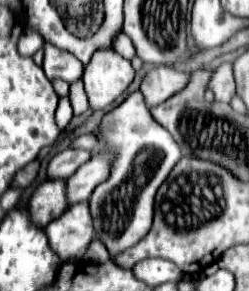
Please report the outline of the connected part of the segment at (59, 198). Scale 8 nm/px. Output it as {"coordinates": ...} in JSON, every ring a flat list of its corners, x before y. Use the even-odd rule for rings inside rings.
{"coordinates":[[44,181,36,187,32,197,28,199,28,215,30,221,44,229,54,217,62,215,66,211,66,183,64,181]]}

